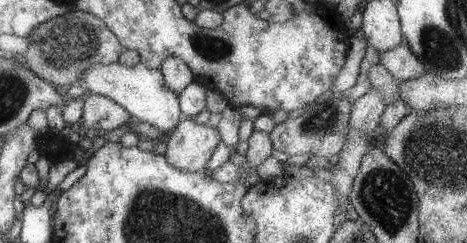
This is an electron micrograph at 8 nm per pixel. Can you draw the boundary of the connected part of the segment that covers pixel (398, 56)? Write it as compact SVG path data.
M405 40L394 49L380 53L380 62L396 81L410 81L426 73L425 67Z

